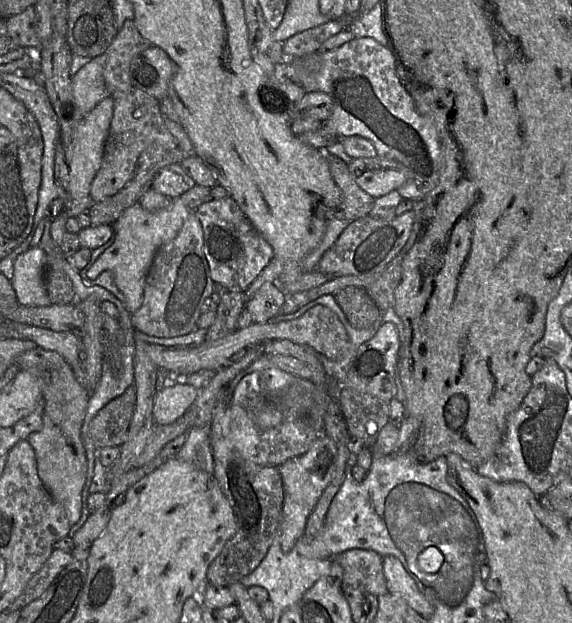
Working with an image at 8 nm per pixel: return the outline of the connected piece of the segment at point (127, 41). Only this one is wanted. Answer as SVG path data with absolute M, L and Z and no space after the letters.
M134 19L125 21L123 27L117 32L114 40L105 52L107 60L103 75L109 95L116 91L130 91L134 87L130 77L130 63L138 53L151 45L139 32Z

